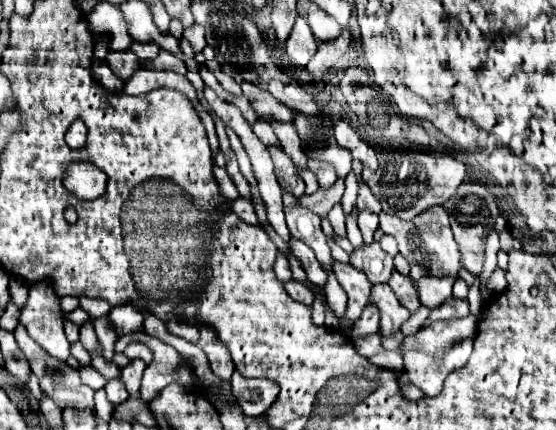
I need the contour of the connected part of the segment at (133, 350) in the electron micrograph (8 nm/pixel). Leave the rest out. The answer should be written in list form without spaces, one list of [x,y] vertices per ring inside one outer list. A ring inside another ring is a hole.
[[[132,342],[132,344],[124,350],[124,354],[126,354],[128,358],[142,358],[146,364],[152,360],[152,352],[150,352],[144,344],[138,344],[138,342]]]

